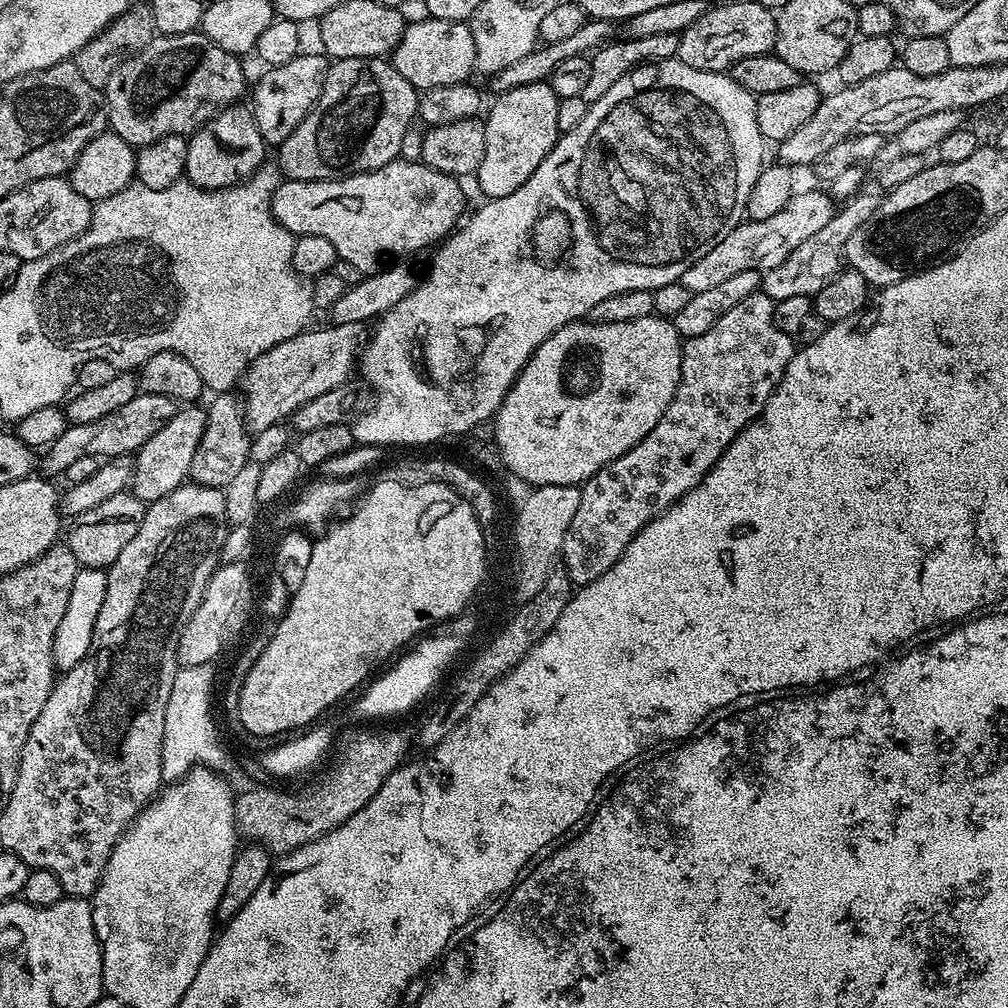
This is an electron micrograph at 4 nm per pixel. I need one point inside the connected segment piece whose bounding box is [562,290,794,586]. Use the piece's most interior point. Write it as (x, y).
(727, 375)

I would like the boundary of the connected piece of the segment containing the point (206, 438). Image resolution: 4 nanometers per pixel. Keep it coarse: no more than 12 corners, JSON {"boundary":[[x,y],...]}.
{"boundary":[[213,395],[190,476],[223,490],[250,463],[241,397]]}

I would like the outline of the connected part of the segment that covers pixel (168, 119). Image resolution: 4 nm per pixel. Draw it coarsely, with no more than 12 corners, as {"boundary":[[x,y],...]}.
{"boundary":[[157,34],[102,89],[133,146],[239,101],[241,57]]}

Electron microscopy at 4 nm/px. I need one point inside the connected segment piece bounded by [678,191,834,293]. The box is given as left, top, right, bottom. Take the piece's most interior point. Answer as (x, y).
(755, 244)

